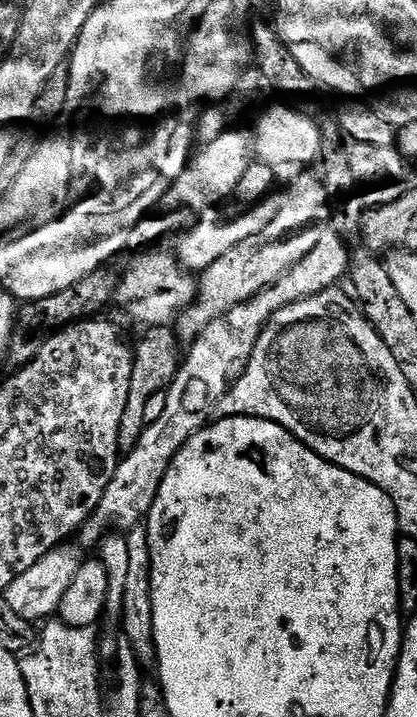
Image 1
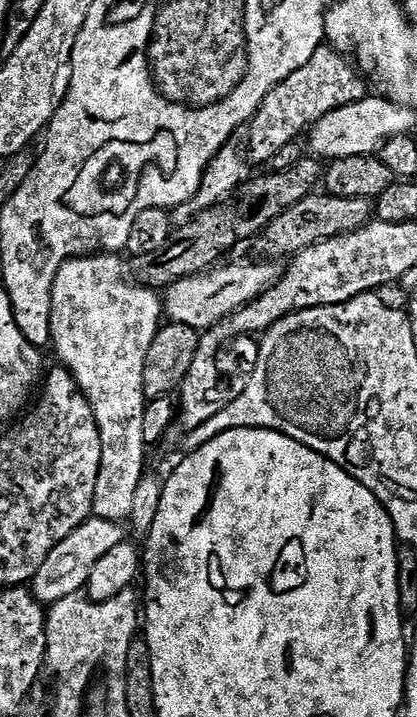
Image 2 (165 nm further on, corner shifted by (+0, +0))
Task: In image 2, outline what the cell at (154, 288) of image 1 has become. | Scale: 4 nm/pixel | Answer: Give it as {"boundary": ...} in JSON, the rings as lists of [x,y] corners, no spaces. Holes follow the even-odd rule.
{"boundary":[[[260,262],[264,264],[228,264],[217,266],[211,271],[202,272],[199,276],[182,278],[174,282],[162,296],[162,312],[171,323],[190,326],[197,330],[213,328],[218,322],[222,322],[230,314],[234,314],[240,308],[244,308],[252,300],[257,300],[261,294],[271,288],[282,275],[282,268],[276,262]]]}

